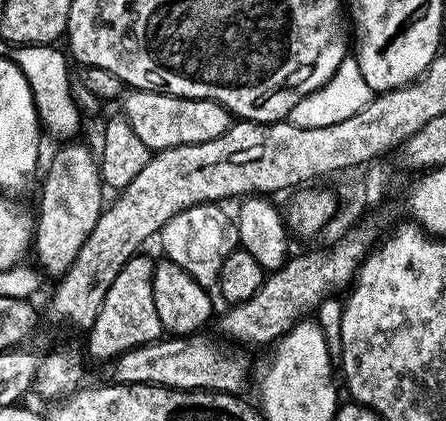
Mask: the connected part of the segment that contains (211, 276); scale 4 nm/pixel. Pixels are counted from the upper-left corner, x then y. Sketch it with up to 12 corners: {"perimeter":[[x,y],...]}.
{"perimeter":[[221,203],[180,210],[160,233],[165,259],[210,290],[240,248]]}

